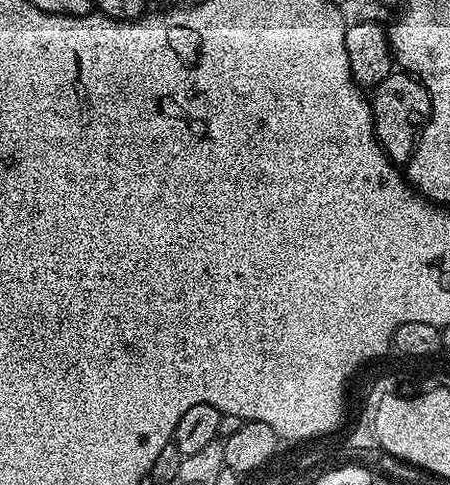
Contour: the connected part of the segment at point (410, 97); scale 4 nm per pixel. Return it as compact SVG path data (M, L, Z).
M392 70L385 81L378 83L370 92L371 122L375 124L375 137L383 146L383 152L396 165L406 164L415 154L415 144L423 133L423 127L431 116L431 95L427 86L414 75L402 70Z

